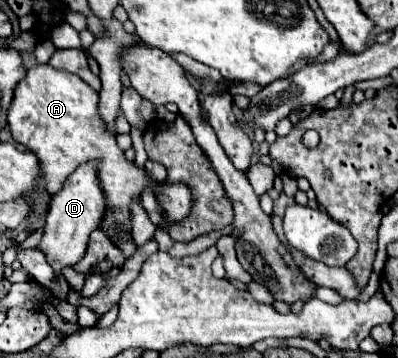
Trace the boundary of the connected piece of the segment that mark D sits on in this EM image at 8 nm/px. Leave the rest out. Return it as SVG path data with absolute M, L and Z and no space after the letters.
M88 161L88 163L80 165L64 181L60 193L52 195L52 199L50 199L50 211L46 217L46 231L44 231L44 237L38 245L38 249L46 255L48 263L56 269L56 273L60 273L62 267L74 265L80 261L80 257L84 257L90 233L98 227L102 217L106 215L106 197L102 193L96 163L98 161Z

